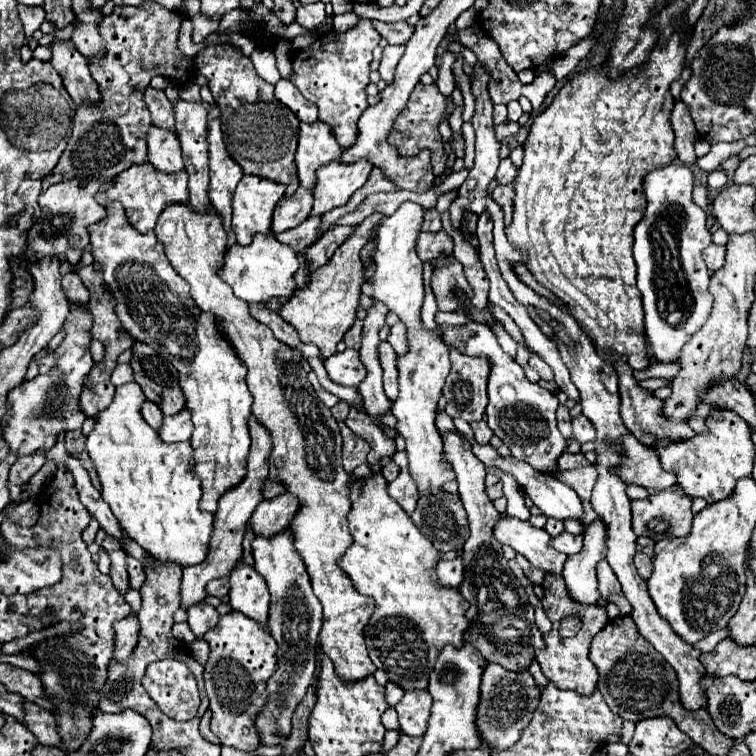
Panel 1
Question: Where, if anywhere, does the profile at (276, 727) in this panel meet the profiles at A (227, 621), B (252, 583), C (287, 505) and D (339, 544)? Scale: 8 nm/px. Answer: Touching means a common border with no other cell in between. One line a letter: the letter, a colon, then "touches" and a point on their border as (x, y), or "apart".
A: touches (267, 682)
B: touches (268, 592)
C: touches (273, 534)
D: touches (310, 584)

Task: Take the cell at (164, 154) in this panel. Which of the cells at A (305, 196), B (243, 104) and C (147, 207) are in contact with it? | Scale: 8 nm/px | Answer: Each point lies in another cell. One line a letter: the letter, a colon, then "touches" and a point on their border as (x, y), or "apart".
A: apart
B: apart
C: touches (163, 172)

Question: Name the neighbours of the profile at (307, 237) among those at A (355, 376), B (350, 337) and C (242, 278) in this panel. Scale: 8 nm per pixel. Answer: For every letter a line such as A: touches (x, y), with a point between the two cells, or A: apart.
A: apart
B: apart
C: touches (285, 244)

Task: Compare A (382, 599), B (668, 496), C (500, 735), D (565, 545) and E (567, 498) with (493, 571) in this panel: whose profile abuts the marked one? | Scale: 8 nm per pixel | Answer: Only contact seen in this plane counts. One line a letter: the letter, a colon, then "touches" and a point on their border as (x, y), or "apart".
A: touches (465, 613)
B: apart
C: touches (506, 669)
D: apart
E: touches (475, 455)

